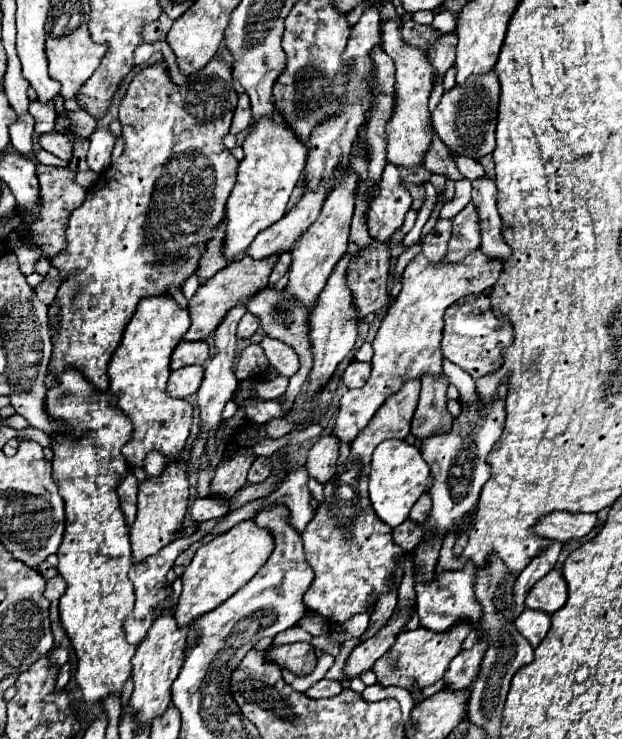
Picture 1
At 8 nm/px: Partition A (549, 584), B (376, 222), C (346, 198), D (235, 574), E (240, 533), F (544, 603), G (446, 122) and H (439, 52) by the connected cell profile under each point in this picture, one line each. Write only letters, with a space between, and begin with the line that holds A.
A F
B
C
D E
G
H

